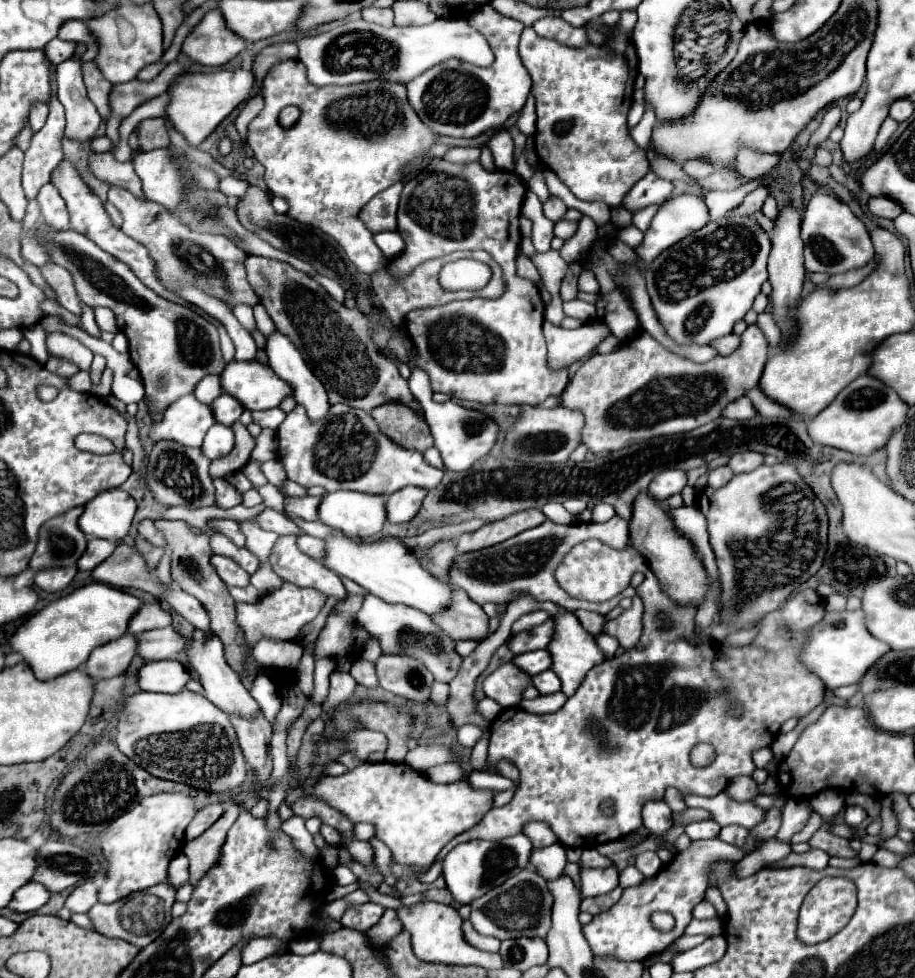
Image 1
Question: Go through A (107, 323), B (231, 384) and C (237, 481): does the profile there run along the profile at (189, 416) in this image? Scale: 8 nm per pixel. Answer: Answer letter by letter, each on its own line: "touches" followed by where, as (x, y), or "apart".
A: apart
B: apart
C: apart

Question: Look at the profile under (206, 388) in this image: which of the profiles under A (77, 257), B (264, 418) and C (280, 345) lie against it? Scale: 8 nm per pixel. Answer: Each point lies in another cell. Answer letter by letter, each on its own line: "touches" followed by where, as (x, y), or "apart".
A: touches (202, 378)
B: apart
C: apart

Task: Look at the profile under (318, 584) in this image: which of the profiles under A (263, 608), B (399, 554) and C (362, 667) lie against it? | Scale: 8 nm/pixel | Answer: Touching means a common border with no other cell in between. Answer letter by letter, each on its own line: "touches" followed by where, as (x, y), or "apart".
A: touches (306, 587)
B: touches (331, 570)
C: apart

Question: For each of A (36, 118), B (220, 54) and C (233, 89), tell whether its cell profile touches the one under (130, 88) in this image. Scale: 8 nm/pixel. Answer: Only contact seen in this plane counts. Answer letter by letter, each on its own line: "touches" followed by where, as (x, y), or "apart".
A: apart
B: touches (187, 57)
C: touches (172, 79)

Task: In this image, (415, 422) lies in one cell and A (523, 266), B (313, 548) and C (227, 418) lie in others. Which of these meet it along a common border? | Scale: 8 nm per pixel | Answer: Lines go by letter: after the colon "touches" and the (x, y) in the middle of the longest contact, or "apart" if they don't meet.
A: apart
B: apart
C: apart

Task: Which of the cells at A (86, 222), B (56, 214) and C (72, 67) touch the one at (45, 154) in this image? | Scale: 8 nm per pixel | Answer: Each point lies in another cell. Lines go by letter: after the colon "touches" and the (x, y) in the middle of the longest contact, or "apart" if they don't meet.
A: touches (55, 169)
B: touches (40, 189)
C: touches (60, 101)

